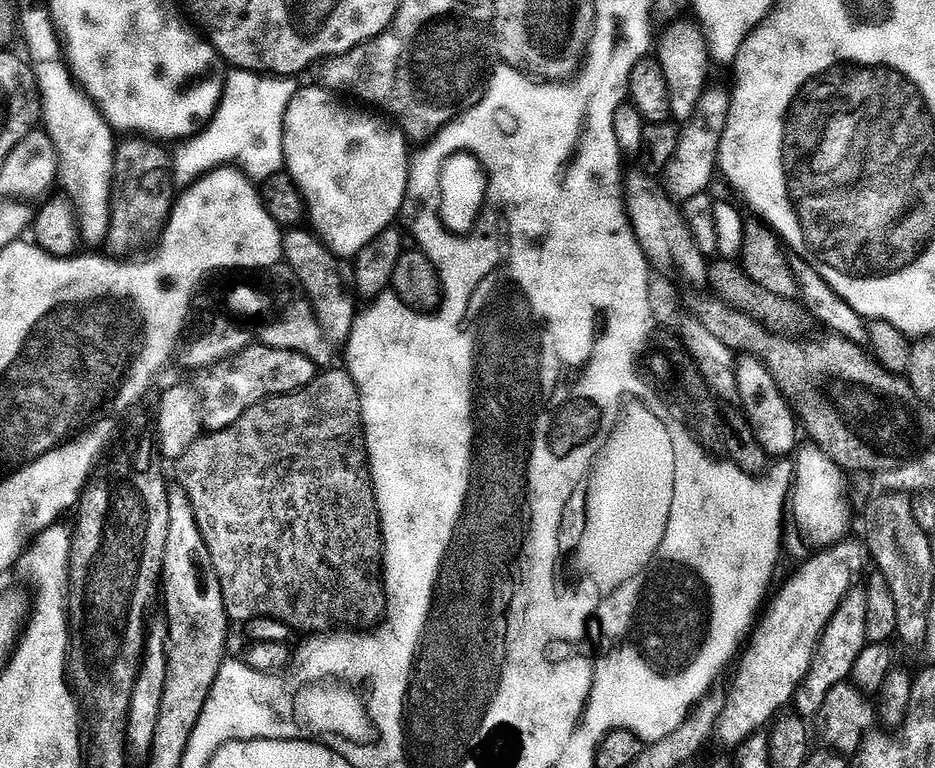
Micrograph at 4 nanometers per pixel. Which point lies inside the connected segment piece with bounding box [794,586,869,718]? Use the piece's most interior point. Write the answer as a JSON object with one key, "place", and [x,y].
{"place":[844,639]}

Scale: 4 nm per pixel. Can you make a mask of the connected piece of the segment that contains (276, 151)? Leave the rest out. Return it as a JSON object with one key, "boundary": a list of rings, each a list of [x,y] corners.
{"boundary":[[[243,70],[229,71],[216,115],[199,132],[187,137],[181,143],[184,145],[174,152],[175,175],[185,176],[188,182],[192,182],[216,168],[240,162],[236,160],[248,160],[247,167],[253,173],[283,173],[286,168],[284,121],[288,118],[288,107],[298,91],[296,83],[292,78],[277,78]]]}

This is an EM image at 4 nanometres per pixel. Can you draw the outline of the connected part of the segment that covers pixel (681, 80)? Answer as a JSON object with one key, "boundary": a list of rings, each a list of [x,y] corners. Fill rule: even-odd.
{"boundary":[[[673,19],[664,33],[659,33],[658,43],[654,48],[655,59],[662,66],[662,74],[666,74],[666,82],[670,90],[670,106],[672,116],[687,122],[696,115],[699,100],[703,98],[705,89],[709,87],[708,64],[710,65],[710,41],[707,32],[695,19]]]}

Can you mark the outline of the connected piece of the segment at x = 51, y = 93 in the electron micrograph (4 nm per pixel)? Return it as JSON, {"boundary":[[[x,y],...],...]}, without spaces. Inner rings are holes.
{"boundary":[[[44,58],[33,65],[42,100],[42,122],[54,139],[60,161],[60,184],[78,211],[83,231],[85,228],[94,241],[103,243],[111,220],[113,166],[118,140],[103,111],[78,86],[69,65],[60,60]]]}

